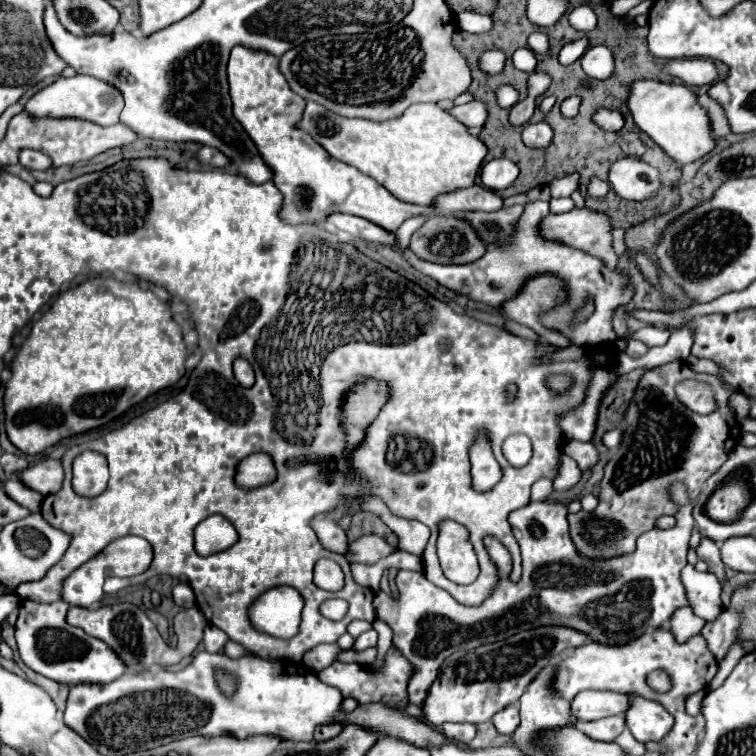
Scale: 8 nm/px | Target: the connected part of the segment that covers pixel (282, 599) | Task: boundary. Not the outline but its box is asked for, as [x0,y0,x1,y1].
[248,587,304,639]

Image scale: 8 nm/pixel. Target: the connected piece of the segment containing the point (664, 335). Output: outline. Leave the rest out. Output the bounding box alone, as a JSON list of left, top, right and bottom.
[624,327,670,347]

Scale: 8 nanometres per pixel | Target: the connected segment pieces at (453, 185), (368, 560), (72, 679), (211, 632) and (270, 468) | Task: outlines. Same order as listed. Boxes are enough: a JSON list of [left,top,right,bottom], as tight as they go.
[[298,101,486,205],[344,535,392,565],[16,601,126,685],[202,625,228,653],[236,453,276,487]]

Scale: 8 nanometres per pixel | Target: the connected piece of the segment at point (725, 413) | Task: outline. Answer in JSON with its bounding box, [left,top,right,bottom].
[568,361,742,559]

